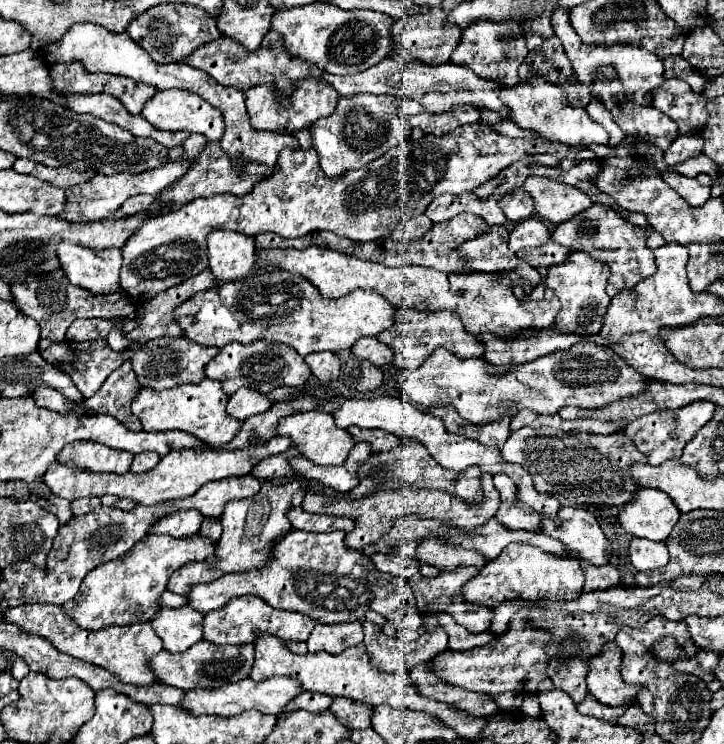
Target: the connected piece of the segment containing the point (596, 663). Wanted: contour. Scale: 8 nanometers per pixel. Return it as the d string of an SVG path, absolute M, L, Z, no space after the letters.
M606 642L598 656L588 660L588 694L608 706L620 706L628 698L636 698L636 690L640 690L640 686L624 684L620 678L620 662L622 654L616 642Z

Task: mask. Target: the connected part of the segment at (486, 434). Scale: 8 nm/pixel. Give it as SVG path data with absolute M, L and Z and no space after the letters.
M502 414L496 422L488 422L488 424L480 424L480 426L474 426L478 430L478 436L476 440L480 444L486 444L486 446L502 446L506 440L508 440L508 422L510 422L510 414Z

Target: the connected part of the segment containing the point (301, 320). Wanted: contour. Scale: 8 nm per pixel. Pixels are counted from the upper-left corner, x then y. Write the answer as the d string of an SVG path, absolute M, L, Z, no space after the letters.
M256 270L240 282L220 282L208 292L198 292L180 308L176 318L186 338L200 346L222 348L230 342L250 344L254 340L280 342L296 348L300 356L312 352L350 350L358 338L376 336L396 322L396 306L374 290L354 290L352 294L330 300L320 296L300 274L286 270Z

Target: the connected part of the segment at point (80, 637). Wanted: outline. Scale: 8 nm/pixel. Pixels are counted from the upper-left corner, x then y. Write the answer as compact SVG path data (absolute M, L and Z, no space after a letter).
M22 604L22 606L8 608L4 620L16 624L26 634L36 634L50 640L52 646L62 654L70 654L84 662L102 666L104 670L116 674L122 682L130 682L138 686L156 682L152 670L148 670L148 658L152 658L152 654L162 650L162 642L150 624L110 626L98 632L90 632L80 628L60 606L52 606L52 604Z

